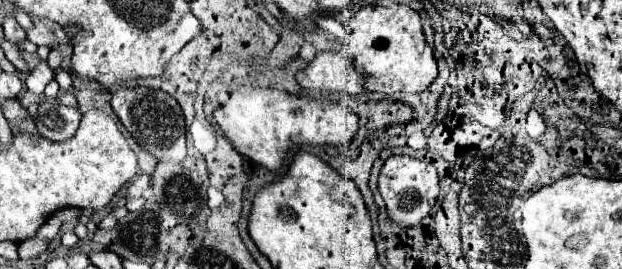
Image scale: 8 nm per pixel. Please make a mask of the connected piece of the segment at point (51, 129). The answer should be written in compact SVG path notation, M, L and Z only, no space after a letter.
M44 101L34 117L36 129L50 141L70 139L80 125L80 111L76 107L64 107L56 101Z

